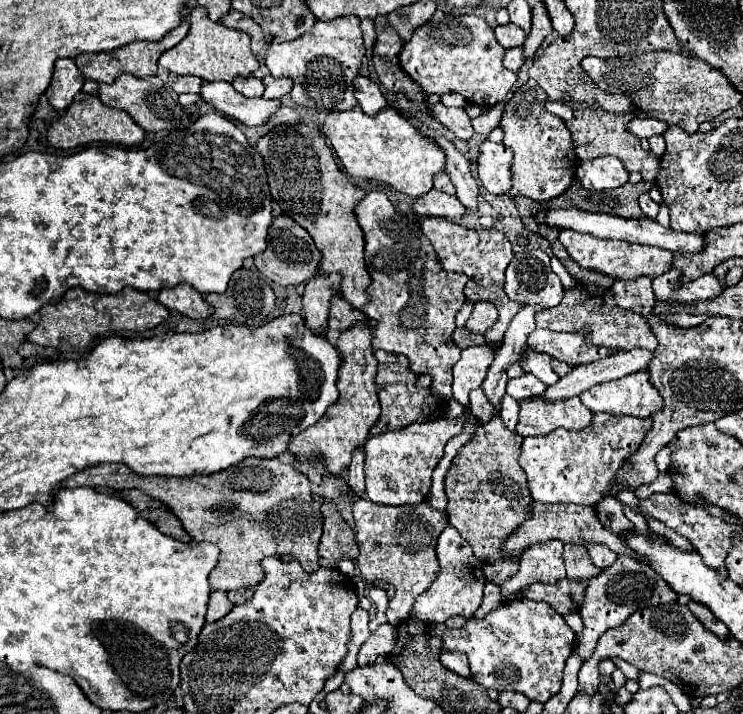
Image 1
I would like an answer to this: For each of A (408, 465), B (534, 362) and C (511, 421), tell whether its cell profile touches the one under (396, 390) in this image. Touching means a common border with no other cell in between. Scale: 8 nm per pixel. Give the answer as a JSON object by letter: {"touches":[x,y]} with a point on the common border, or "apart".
{"A":{"touches":[407,425]},"B":"apart","C":"apart"}

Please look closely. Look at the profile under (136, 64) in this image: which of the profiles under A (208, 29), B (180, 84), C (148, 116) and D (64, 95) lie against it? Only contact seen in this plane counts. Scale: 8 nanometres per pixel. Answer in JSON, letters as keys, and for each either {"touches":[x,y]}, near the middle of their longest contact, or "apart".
{"A":{"touches":[177,43]},"B":"apart","C":{"touches":[124,73]},"D":{"touches":[79,69]}}

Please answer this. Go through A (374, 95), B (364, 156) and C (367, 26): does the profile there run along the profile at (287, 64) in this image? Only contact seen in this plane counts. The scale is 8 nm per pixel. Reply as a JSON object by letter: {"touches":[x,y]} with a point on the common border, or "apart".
{"A":{"touches":[353,91]},"B":{"touches":[341,110]},"C":{"touches":[361,35]}}

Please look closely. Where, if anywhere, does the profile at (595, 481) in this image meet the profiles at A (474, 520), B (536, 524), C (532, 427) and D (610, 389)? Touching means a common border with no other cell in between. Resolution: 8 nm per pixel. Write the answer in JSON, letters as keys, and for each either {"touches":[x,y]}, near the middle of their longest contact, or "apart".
{"A":{"touches":[524,471]},"B":{"touches":[564,502]},"C":{"touches":[562,428]},"D":{"touches":[622,414]}}

